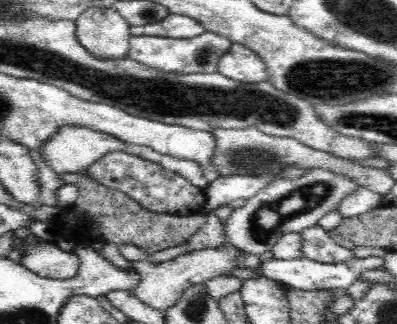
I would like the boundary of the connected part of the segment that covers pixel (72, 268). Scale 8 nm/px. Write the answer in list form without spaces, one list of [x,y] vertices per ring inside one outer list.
[[[37,237],[28,238],[28,242],[23,244],[21,258],[24,266],[44,278],[70,280],[80,270],[77,253],[64,251],[56,242],[50,243]]]

